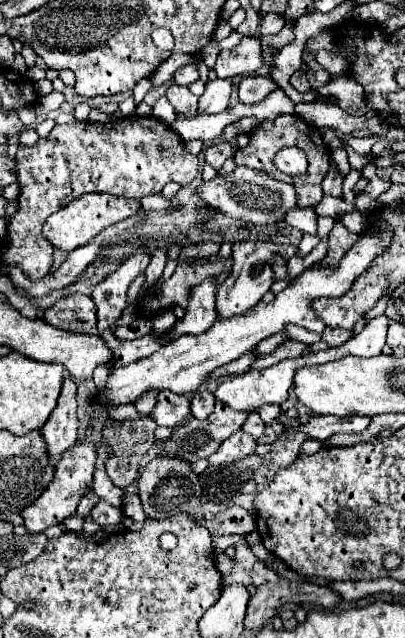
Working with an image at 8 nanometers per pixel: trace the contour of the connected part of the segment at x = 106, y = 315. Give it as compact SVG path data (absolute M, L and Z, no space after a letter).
M138 249L132 257L124 261L124 265L118 271L114 271L106 281L94 287L92 301L96 303L96 311L98 311L98 327L108 329L120 319L126 307L128 285L138 277L140 271L148 267L148 263L150 263L150 253Z

